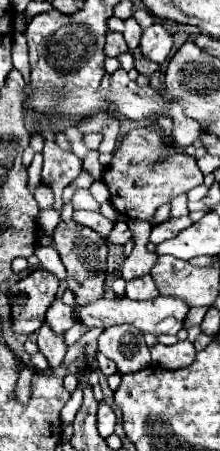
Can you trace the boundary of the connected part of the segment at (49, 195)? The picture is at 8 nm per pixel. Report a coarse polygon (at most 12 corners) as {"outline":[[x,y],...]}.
{"outline":[[37,188],[35,200],[39,210],[53,206],[53,192],[49,188]]}

